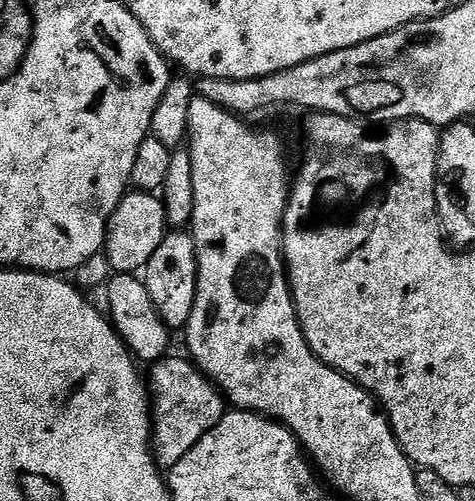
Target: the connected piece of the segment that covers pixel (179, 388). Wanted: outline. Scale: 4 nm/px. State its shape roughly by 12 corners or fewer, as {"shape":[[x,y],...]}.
{"shape":[[194,361],[150,366],[151,454],[177,467],[225,412]]}

